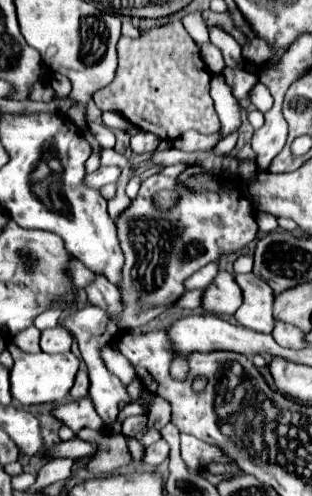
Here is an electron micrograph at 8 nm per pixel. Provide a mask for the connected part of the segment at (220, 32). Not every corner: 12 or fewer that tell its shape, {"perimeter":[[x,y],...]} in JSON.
{"perimeter":[[218,25],[210,41],[222,51],[228,67],[244,65],[238,41]]}

